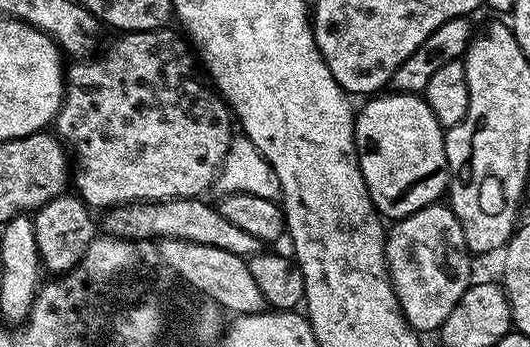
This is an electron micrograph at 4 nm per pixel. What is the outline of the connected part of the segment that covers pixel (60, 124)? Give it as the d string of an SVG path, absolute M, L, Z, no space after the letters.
M164 27L149 31L137 31L136 33L120 32L116 36L119 38L103 54L101 54L102 52L98 54L99 61L79 59L72 64L75 65L72 69L70 66L66 70L63 106L60 107L59 114L55 116L53 129L59 140L73 154L73 185L79 188L76 189L78 196L82 197L88 206L94 207L96 210L99 208L99 211L106 211L116 205L130 204L132 201L171 201L174 197L199 197L210 185L216 184L223 160L233 140L233 132L231 133L233 114L227 102L201 76L201 69L197 64L197 57L192 46L178 32L175 34L173 30L174 28Z

